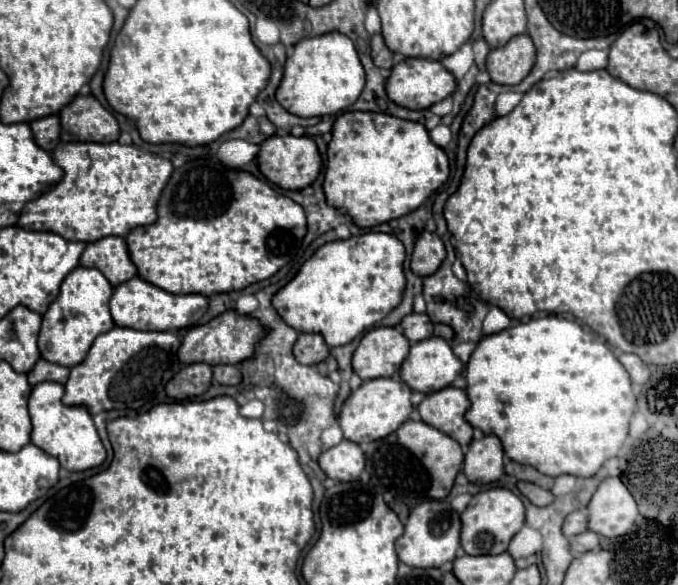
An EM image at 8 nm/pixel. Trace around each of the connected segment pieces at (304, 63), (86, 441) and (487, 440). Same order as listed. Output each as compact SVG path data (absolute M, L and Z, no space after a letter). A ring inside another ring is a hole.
M329 32L315 38L303 38L295 44L293 54L285 62L283 80L277 88L277 102L291 114L301 118L337 114L351 106L365 86L365 72L353 42L341 32Z
M43 382L33 386L29 396L29 416L33 422L31 442L37 448L43 448L43 452L47 452L49 456L55 456L61 468L67 468L71 472L81 472L93 466L101 466L107 454L97 436L91 414L83 406L65 406L61 402L61 396L63 396L63 384Z
M483 436L481 440L473 440L467 454L465 454L465 464L463 464L463 472L467 476L469 482L473 484L491 484L495 480L499 480L499 476L503 474L503 448L501 448L501 440L497 436Z

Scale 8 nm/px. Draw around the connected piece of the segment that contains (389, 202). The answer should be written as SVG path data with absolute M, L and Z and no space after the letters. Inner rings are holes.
M343 112L331 130L333 138L327 146L327 168L323 192L327 204L347 210L359 228L371 228L393 218L401 218L419 208L427 198L441 189L449 178L449 160L443 148L435 146L423 124L401 120L377 112Z

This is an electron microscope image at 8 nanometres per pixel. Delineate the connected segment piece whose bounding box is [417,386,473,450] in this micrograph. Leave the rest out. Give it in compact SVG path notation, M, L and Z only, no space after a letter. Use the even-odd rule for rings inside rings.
M451 386L431 392L417 406L421 420L425 424L439 428L447 436L453 434L453 438L463 446L463 450L467 450L467 446L473 438L473 428L465 420L467 408L469 408L469 400L467 400L465 390L451 388Z

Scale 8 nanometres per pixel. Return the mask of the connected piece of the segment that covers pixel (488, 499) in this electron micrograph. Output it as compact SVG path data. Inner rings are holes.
M491 488L473 496L465 512L461 514L461 546L465 554L503 554L509 540L525 524L525 506L519 496L507 488Z

